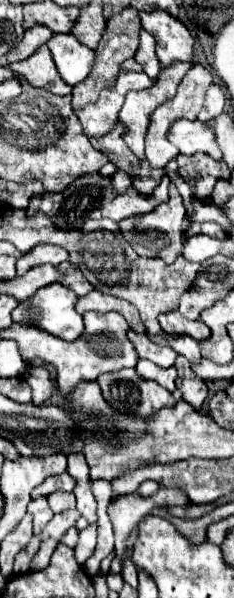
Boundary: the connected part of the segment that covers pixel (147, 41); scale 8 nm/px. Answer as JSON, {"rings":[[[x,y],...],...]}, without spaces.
{"rings":[[[145,29],[141,31],[141,43],[139,43],[139,49],[135,53],[135,61],[143,67],[143,71],[151,79],[155,79],[159,75],[161,65],[159,65],[159,59],[155,55],[155,41],[153,41],[153,37]]]}

